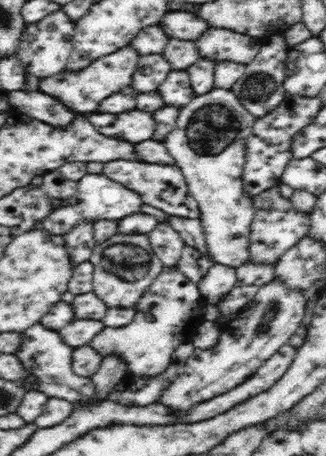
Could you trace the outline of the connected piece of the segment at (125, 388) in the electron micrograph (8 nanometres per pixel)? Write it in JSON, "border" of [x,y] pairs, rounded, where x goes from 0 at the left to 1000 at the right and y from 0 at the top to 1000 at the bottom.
{"border":[[[589,748],[561,750],[537,772],[506,816],[482,825],[411,825],[390,818],[331,868],[331,877],[377,890],[457,890],[485,882],[497,860],[546,827],[555,803],[601,763]]]}

